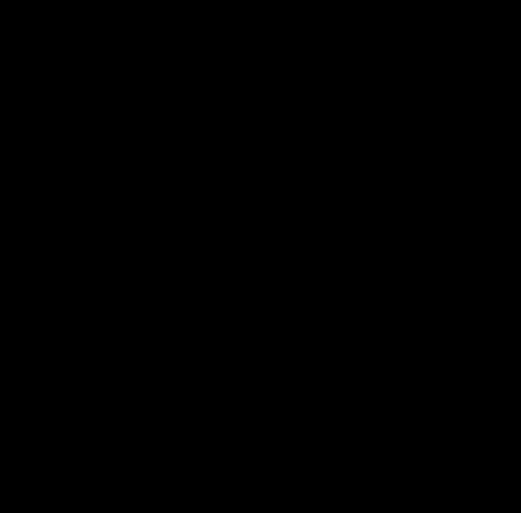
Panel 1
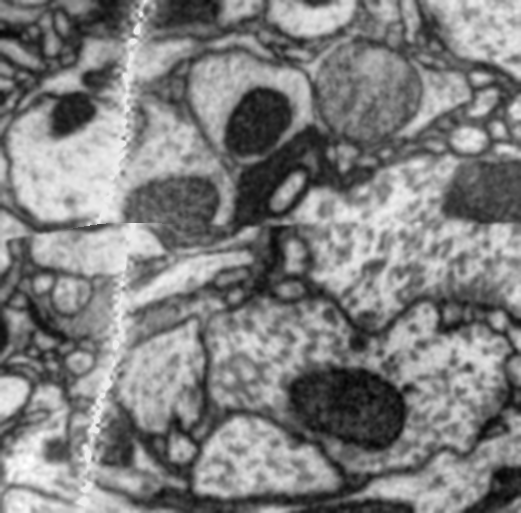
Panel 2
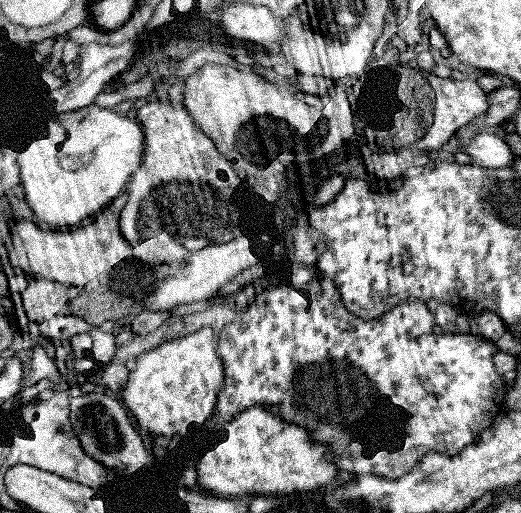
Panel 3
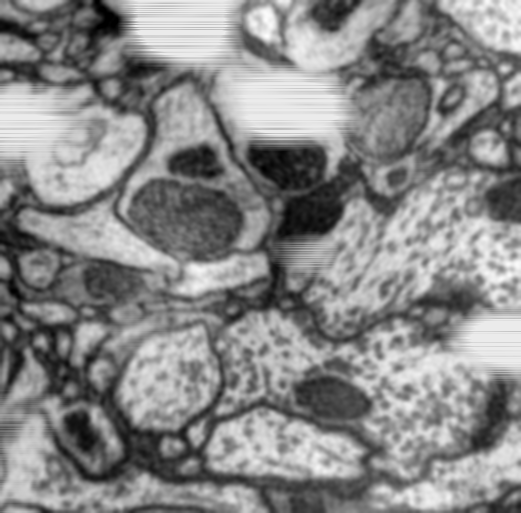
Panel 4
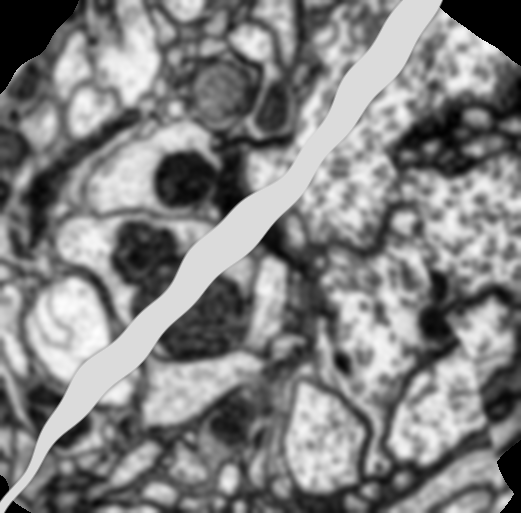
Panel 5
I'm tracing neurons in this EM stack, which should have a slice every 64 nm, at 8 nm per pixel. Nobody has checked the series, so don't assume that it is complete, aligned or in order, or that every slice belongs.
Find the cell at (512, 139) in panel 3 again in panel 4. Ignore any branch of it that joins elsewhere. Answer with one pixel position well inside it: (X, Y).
(520, 159)

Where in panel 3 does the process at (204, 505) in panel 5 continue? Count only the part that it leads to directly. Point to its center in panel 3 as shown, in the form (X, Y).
(0, 331)

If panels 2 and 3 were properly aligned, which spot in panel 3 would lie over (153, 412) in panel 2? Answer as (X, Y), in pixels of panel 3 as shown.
(158, 416)

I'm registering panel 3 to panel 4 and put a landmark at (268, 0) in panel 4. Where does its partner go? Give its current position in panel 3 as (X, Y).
(269, 0)

